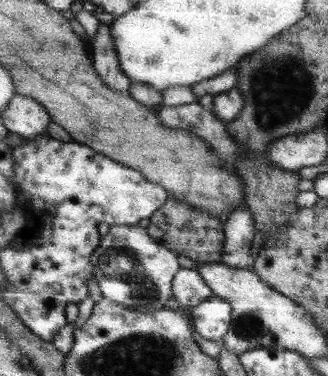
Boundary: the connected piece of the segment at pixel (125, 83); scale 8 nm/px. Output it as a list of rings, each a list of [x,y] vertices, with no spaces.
[[[102,23],[96,41],[93,44],[92,56],[95,59],[95,68],[98,69],[99,76],[111,88],[119,92],[130,94],[132,80],[121,70],[116,46],[111,36],[111,27]]]

